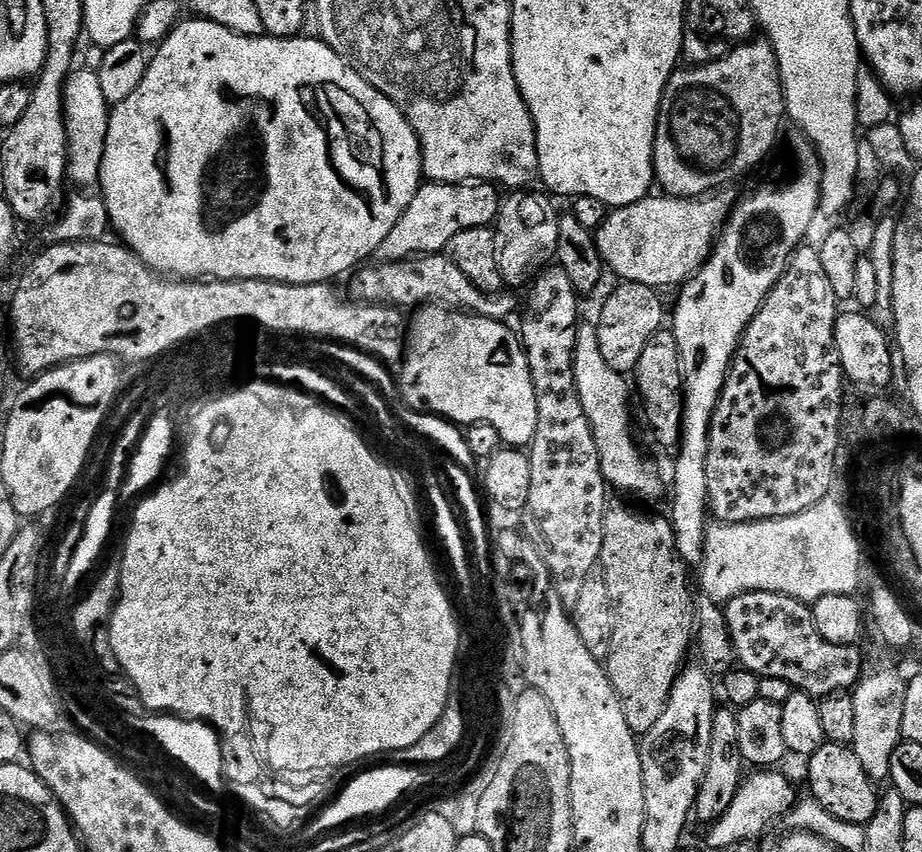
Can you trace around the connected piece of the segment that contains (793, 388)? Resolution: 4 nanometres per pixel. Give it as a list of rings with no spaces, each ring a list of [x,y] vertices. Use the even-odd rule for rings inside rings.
[[[801,246],[796,249],[792,263],[788,265],[781,280],[774,286],[772,293],[764,299],[764,305],[750,322],[750,326],[740,338],[732,367],[720,395],[718,406],[712,415],[712,426],[708,430],[710,446],[706,454],[706,486],[708,487],[708,510],[722,524],[757,524],[760,520],[781,520],[800,516],[807,508],[812,508],[819,500],[825,499],[836,480],[834,472],[835,450],[839,444],[840,409],[846,401],[844,371],[838,358],[838,346],[834,342],[834,326],[838,315],[838,301],[826,274],[822,274],[820,253],[815,247]]]

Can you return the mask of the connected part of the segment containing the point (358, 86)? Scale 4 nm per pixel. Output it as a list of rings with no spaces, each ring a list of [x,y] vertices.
[[[181,19],[180,23],[169,32],[168,37],[160,41],[155,49],[156,56],[154,52],[154,55],[149,59],[148,69],[138,86],[138,90],[134,90],[134,94],[130,94],[130,98],[126,98],[126,102],[115,105],[108,117],[108,133],[102,154],[98,192],[104,197],[104,205],[114,232],[121,236],[119,239],[123,241],[128,251],[132,252],[147,268],[151,268],[153,272],[165,278],[181,282],[200,282],[205,278],[215,278],[218,280],[273,280],[283,284],[326,284],[335,281],[335,276],[340,276],[343,272],[349,271],[348,273],[351,273],[357,266],[363,265],[367,261],[364,259],[367,256],[371,257],[378,250],[378,246],[382,246],[382,238],[386,238],[386,234],[390,234],[390,230],[394,230],[394,222],[398,222],[398,218],[402,218],[406,206],[410,206],[414,194],[420,189],[424,176],[424,163],[420,157],[420,143],[410,126],[410,122],[400,113],[397,104],[390,102],[390,98],[386,98],[378,90],[374,90],[374,86],[370,86],[355,70],[344,64],[342,58],[338,58],[338,54],[334,54],[334,50],[330,50],[330,46],[319,38],[313,38],[313,40],[304,40],[305,38],[275,40],[273,36],[265,35],[239,36],[209,20],[191,19]]]

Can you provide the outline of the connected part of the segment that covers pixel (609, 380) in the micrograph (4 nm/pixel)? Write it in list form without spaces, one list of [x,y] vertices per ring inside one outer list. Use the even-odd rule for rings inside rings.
[[[590,322],[581,323],[580,327],[576,329],[576,353],[574,354],[574,382],[578,386],[578,398],[582,398],[582,410],[586,414],[586,418],[590,422],[590,430],[594,434],[594,438],[596,439],[596,443],[600,445],[600,451],[602,453],[602,460],[604,463],[604,478],[608,481],[609,485],[613,489],[621,488],[624,492],[649,492],[650,495],[656,496],[660,492],[659,484],[660,484],[660,476],[658,473],[652,469],[652,464],[648,460],[643,460],[640,457],[640,452],[638,449],[632,445],[632,416],[628,413],[628,388],[630,392],[630,384],[627,379],[623,375],[618,373],[614,373],[613,370],[610,370],[609,364],[605,363],[605,359],[602,358],[601,355],[601,347],[598,346],[598,334],[596,333],[596,324]]]

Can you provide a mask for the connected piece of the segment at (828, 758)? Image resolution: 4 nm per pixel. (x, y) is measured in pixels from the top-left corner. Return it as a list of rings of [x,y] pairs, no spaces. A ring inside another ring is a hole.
[[[824,743],[821,748],[807,757],[808,764],[808,788],[811,799],[821,804],[827,812],[834,814],[842,822],[851,824],[868,825],[870,818],[880,805],[881,793],[876,792],[877,781],[866,774],[866,766],[862,766],[858,754],[854,754],[851,746],[846,744]]]

